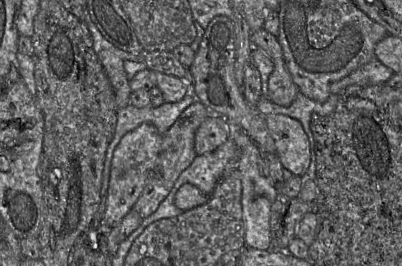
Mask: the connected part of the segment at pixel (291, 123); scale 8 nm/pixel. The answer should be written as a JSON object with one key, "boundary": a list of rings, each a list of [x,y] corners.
{"boundary":[[[281,114],[267,115],[265,122],[283,168],[294,176],[306,178],[311,154],[309,140],[302,124]]]}

